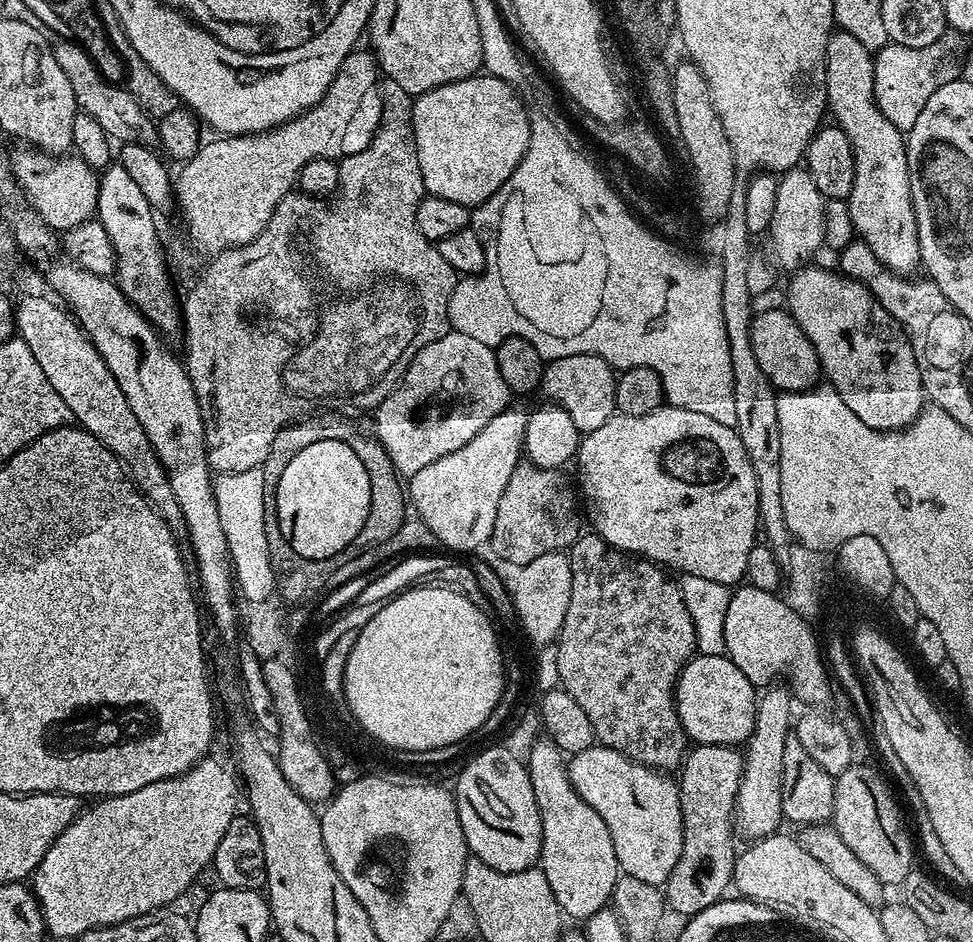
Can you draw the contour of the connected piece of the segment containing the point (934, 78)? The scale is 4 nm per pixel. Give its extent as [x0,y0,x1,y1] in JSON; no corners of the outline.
[875,42,957,132]

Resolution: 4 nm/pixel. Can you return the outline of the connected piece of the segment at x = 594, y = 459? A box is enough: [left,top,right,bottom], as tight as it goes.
[574,406,761,586]

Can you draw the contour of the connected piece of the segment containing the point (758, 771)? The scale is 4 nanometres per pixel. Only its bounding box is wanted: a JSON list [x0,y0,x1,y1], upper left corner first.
[734,684,794,842]

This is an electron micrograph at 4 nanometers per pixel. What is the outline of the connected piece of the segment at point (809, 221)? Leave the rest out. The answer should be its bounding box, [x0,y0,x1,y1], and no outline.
[768,166,826,272]

